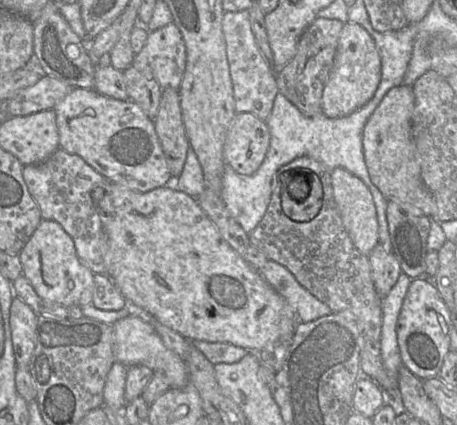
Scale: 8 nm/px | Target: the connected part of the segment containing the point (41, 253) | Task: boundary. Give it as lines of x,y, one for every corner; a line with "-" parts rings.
43,219
19,253
23,276
38,296
65,307
92,304
94,273
84,266
71,236
56,221

